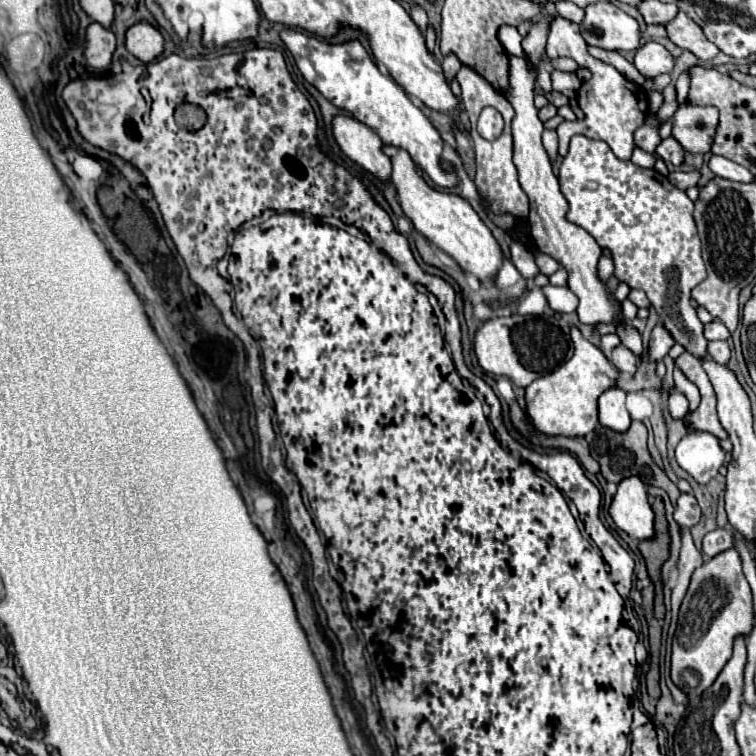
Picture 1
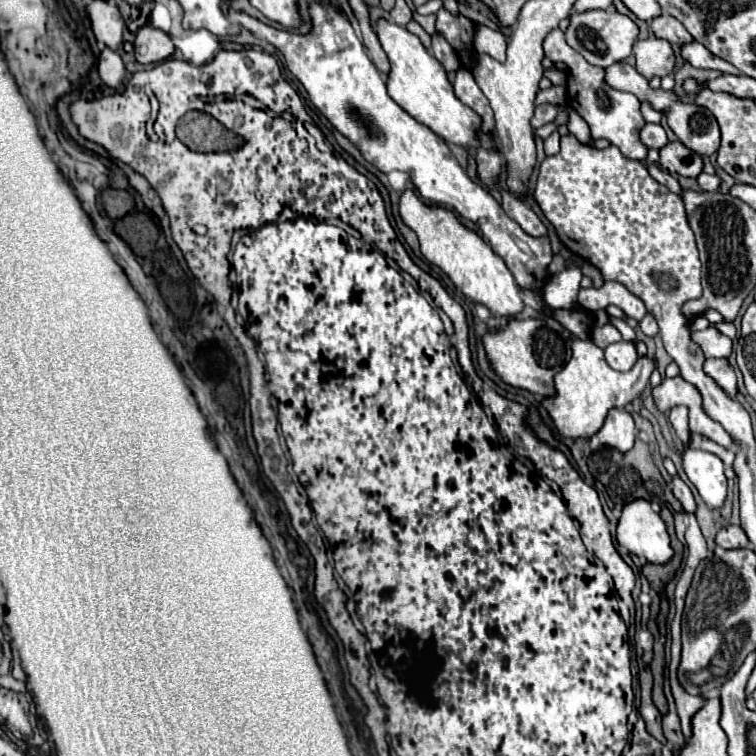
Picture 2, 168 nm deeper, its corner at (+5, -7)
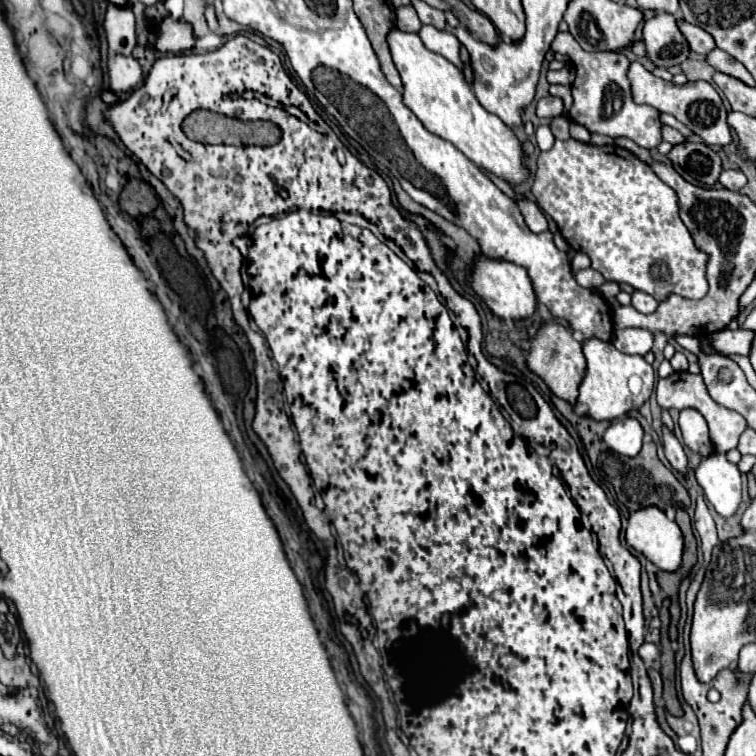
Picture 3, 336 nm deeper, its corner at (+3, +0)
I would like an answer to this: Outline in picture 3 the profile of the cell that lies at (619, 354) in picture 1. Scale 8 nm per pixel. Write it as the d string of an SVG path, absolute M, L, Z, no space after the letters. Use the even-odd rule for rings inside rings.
M623 328L615 330L613 346L625 354L645 356L653 348L653 332L645 328Z

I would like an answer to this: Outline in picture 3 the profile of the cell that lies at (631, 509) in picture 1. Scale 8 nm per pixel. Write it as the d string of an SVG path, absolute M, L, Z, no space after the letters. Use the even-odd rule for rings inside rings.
M641 508L639 512L633 512L627 524L625 532L627 544L633 546L637 552L641 552L649 562L653 562L657 568L665 572L677 572L679 564L683 562L683 534L679 526L665 516L659 508Z

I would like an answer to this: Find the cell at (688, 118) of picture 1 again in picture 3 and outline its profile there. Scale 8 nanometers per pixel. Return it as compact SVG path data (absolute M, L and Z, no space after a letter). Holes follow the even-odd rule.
M639 62L631 64L629 80L633 86L633 100L637 104L649 104L657 108L659 112L675 116L679 122L691 128L697 136L701 136L703 142L709 146L727 146L733 142L731 128L727 124L727 108L723 106L721 96L709 82L687 82L683 86L665 82L661 78L655 78L651 72L647 72Z

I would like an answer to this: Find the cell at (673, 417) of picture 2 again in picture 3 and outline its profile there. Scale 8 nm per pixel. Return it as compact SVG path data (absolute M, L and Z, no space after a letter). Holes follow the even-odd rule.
M693 408L681 410L679 428L683 432L685 446L689 446L699 456L709 456L711 452L715 452L715 448L711 444L711 438L709 438L707 420L697 410L693 410Z

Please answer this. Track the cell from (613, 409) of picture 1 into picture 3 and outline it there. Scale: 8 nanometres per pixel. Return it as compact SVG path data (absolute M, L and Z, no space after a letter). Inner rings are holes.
M619 418L607 428L603 442L621 456L637 456L643 444L643 428L635 418Z

